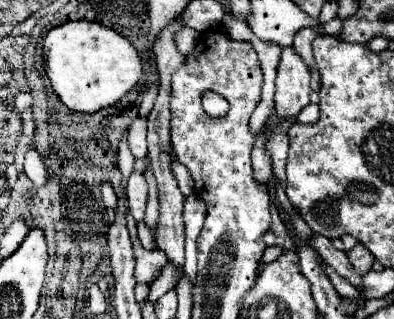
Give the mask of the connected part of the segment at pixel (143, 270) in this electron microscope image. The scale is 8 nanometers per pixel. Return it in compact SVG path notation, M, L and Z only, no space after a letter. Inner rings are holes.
M127 213L127 227L130 233L133 250L137 256L137 268L135 268L135 278L137 283L150 284L155 282L167 264L167 258L163 252L147 252L141 248L141 242L137 238L137 224L131 214Z

